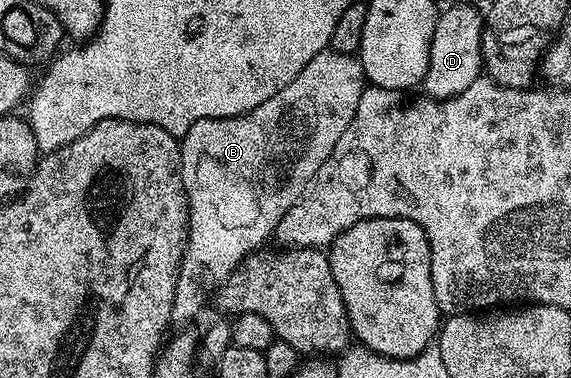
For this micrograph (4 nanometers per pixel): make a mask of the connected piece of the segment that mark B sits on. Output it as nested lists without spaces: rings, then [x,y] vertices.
[[[325,50],[319,52],[314,58],[310,58],[310,62],[306,62],[306,66],[302,66],[298,78],[294,78],[294,82],[290,82],[290,86],[282,86],[282,90],[278,90],[278,94],[274,94],[274,98],[266,98],[266,102],[262,102],[262,106],[254,106],[254,110],[241,116],[231,116],[221,120],[202,118],[202,122],[194,122],[194,126],[190,126],[190,130],[186,130],[186,134],[180,140],[180,173],[184,183],[184,192],[188,195],[188,243],[184,245],[184,257],[180,263],[180,273],[174,286],[173,325],[191,325],[188,323],[204,308],[204,295],[207,294],[208,288],[210,292],[223,284],[245,258],[267,245],[264,243],[270,240],[270,237],[275,233],[278,222],[282,222],[284,215],[298,203],[304,191],[307,190],[308,183],[314,178],[314,174],[318,174],[322,162],[326,162],[326,158],[330,158],[334,146],[338,146],[338,138],[342,138],[342,134],[346,134],[346,126],[350,126],[350,122],[354,122],[354,110],[358,110],[358,102],[362,98],[365,87],[364,71],[355,55],[347,56],[341,52]]]

